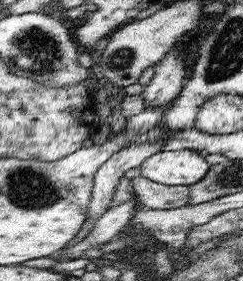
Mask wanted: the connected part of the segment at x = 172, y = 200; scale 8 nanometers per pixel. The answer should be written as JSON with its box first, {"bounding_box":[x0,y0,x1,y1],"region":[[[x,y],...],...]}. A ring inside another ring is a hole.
{"bounding_box":[132,175,190,210],"region":[[[141,175],[132,179],[132,185],[135,198],[144,208],[166,210],[180,208],[190,202],[189,187],[185,185],[159,184]]]}

